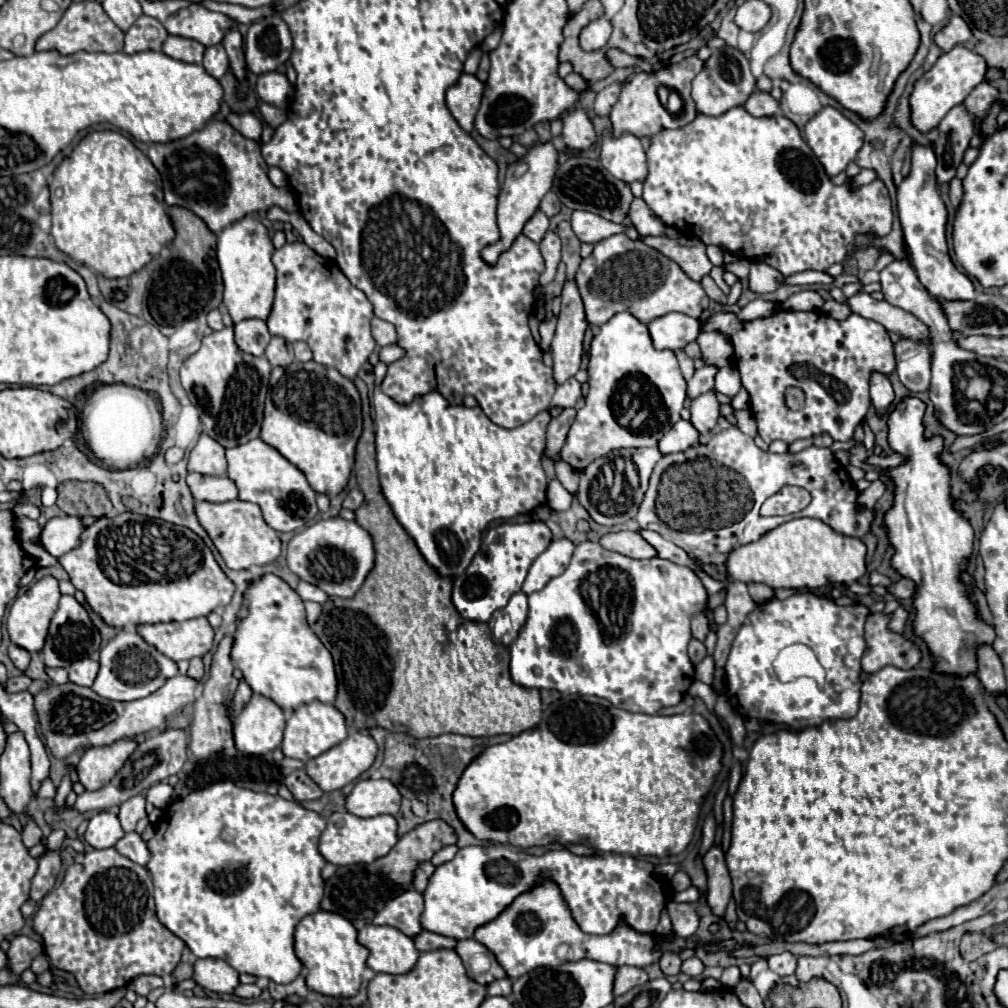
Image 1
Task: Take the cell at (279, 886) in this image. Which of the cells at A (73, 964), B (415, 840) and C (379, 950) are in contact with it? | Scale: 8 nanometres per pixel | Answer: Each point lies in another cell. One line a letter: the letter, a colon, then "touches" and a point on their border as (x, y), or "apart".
A: touches (156, 912)
B: touches (323, 894)
C: apart

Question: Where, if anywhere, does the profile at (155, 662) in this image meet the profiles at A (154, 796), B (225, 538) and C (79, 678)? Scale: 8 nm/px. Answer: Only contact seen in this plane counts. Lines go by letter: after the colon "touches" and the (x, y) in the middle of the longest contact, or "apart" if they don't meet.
A: apart
B: apart
C: touches (97, 673)

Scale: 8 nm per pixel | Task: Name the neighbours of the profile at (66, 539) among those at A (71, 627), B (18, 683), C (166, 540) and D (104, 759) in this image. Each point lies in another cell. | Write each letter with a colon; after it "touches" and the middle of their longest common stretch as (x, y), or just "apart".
A: apart
B: apart
C: touches (76, 546)
D: apart

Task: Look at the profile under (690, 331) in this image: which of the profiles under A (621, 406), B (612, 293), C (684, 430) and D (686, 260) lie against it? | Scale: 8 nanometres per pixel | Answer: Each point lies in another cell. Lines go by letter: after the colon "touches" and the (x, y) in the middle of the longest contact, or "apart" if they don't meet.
A: touches (654, 345)
B: touches (675, 311)
C: apart
D: apart

